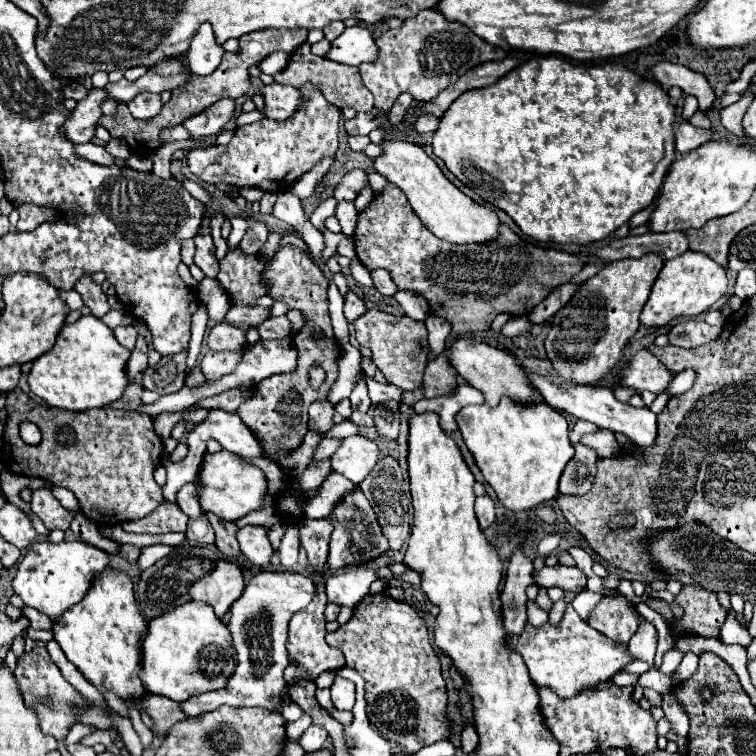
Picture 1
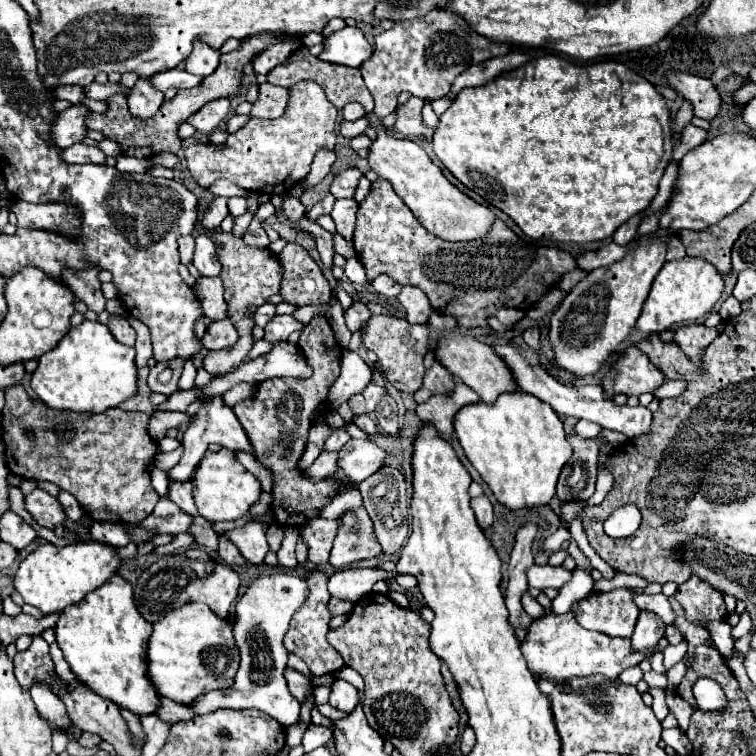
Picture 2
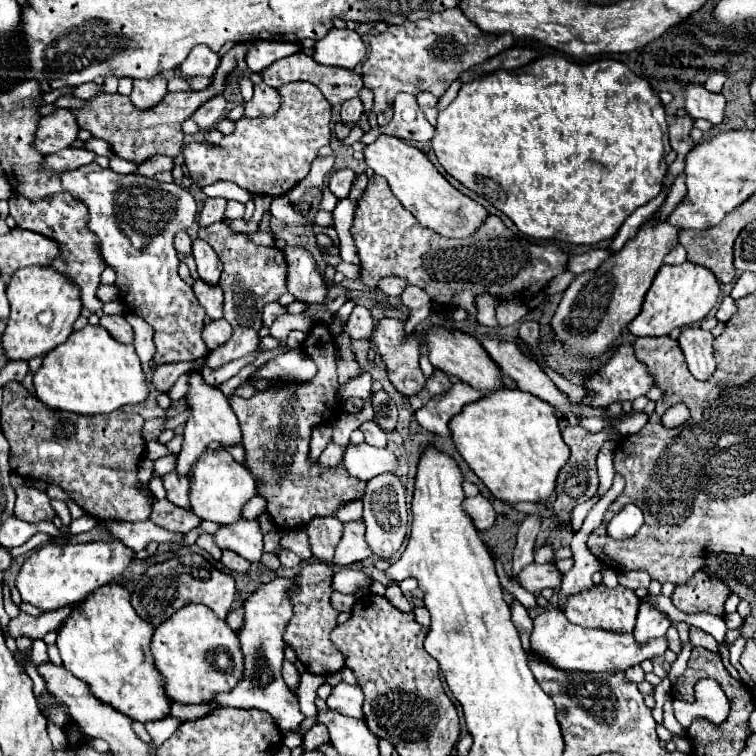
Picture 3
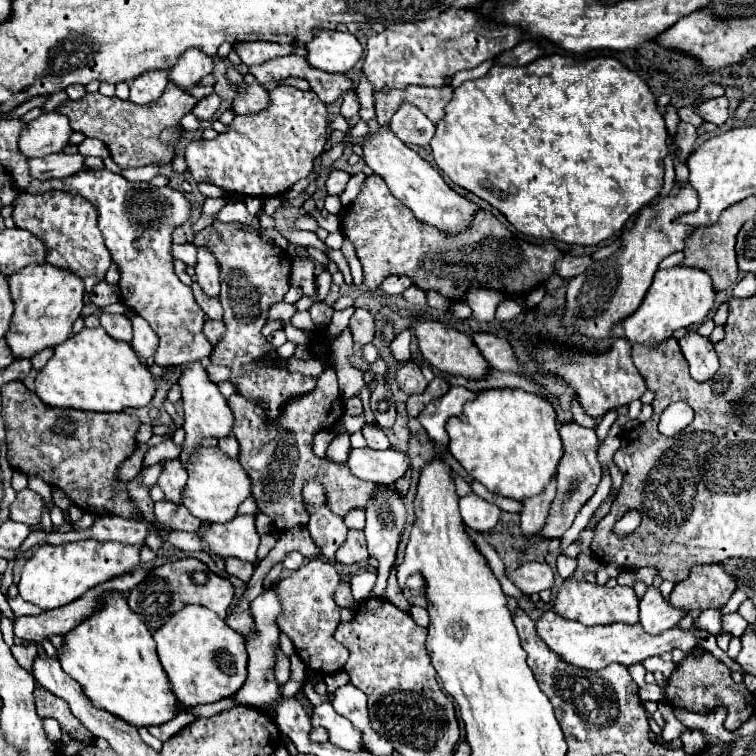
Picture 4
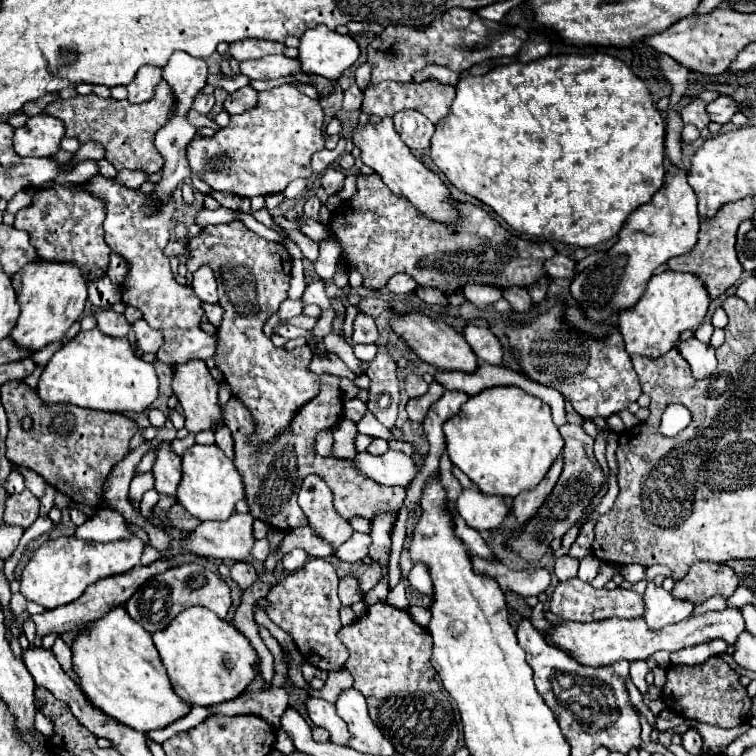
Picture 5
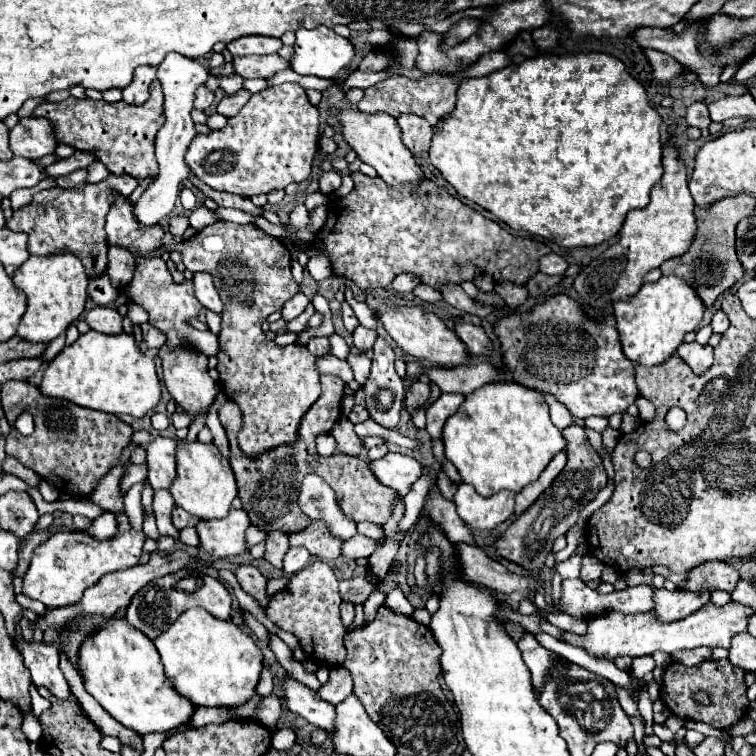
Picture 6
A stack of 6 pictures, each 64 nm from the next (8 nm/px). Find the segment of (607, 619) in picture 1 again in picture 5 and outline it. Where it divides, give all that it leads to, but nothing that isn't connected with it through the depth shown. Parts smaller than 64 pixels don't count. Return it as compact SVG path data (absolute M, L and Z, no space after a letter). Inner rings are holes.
M570 578L556 586L550 598L550 610L556 616L564 620L572 620L572 622L592 622L592 620L606 620L614 616L616 618L636 618L644 614L644 596L634 590L624 590L624 588L594 590L588 582L582 582L580 578Z

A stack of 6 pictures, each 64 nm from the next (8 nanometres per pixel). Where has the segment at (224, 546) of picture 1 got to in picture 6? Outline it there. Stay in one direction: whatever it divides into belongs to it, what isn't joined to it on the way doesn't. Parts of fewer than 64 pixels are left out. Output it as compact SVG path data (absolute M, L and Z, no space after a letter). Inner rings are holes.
M238 566L236 578L238 578L242 590L248 592L260 604L260 608L266 612L266 606L268 606L268 600L270 600L270 596L266 594L266 582L268 580L258 572L258 568L254 568L254 566Z

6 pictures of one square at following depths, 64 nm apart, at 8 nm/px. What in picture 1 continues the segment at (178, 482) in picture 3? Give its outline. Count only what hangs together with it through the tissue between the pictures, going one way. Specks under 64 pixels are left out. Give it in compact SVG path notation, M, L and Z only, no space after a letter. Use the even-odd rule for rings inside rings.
M188 482L188 484L184 484L184 486L178 490L178 494L176 494L176 504L178 504L178 508L180 508L186 516L190 516L190 518L200 518L200 516L202 516L200 504L198 504L198 500L196 500L196 484L194 484L194 482Z

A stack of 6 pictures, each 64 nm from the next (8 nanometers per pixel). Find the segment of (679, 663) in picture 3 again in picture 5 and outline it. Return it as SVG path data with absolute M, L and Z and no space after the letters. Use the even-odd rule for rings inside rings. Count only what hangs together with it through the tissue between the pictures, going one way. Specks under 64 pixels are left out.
M724 608L720 612L714 610L714 612L690 616L678 624L670 624L670 626L664 626L658 630L648 628L646 620L640 616L640 618L632 618L632 620L610 618L610 620L598 620L598 622L586 622L586 624L566 622L562 626L554 626L552 632L548 632L548 636L552 636L556 646L560 650L568 652L580 664L584 662L588 666L598 668L598 666L614 664L618 660L628 660L628 662L646 660L658 650L676 652L676 650L712 642L712 640L724 640L728 646L732 646L736 642L736 636L740 636L742 632L744 632L742 612L738 608Z

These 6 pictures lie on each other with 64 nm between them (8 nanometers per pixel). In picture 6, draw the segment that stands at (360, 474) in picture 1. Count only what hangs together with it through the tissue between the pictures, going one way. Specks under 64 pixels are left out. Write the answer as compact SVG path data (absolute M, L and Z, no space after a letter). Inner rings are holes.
M390 452L390 456L384 456L384 460L370 462L370 468L372 468L374 476L384 486L396 490L396 494L400 498L404 498L410 492L412 484L422 476L420 462L416 462L410 456L394 454L394 452Z

